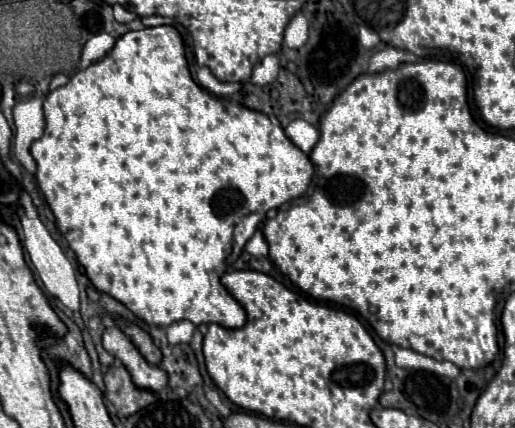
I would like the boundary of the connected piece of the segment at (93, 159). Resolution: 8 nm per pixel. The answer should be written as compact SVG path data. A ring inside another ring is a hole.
M174 26L144 28L138 32L126 32L116 40L116 46L106 58L90 64L88 68L74 74L66 86L52 90L44 100L46 128L42 138L38 138L30 152L38 164L36 182L40 192L46 196L50 210L56 216L56 226L68 240L78 262L84 266L92 284L106 292L108 296L120 300L128 310L132 310L146 324L156 324L160 328L170 326L178 320L190 320L198 324L220 324L224 328L242 328L246 322L244 308L230 296L230 292L220 284L220 276L228 268L230 256L238 256L244 244L252 238L258 224L266 218L268 210L280 208L282 204L300 198L312 180L314 166L310 158L290 142L280 124L274 124L262 112L250 110L241 104L220 102L208 90L192 80L188 62L184 56L184 44Z

